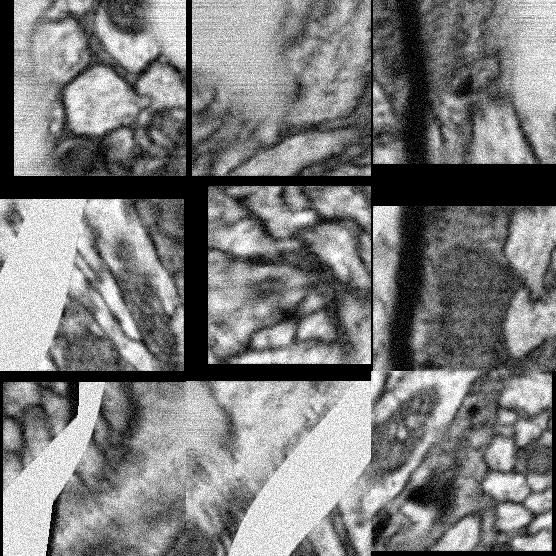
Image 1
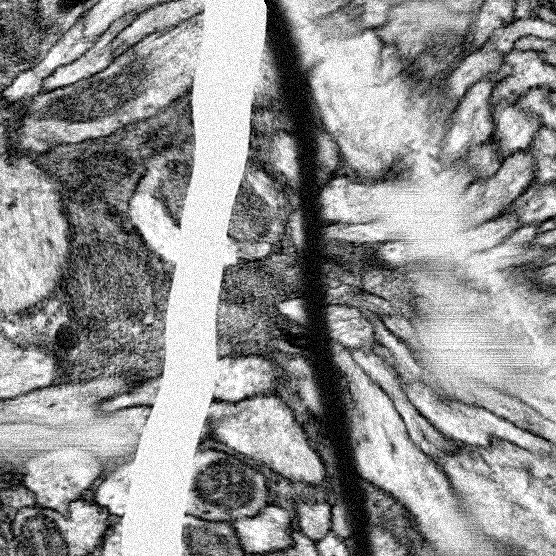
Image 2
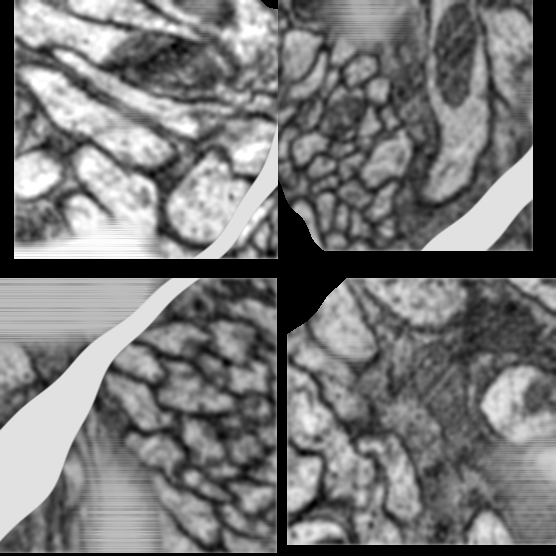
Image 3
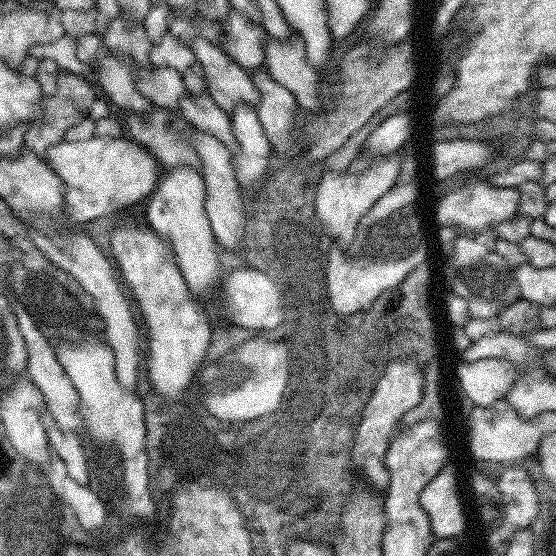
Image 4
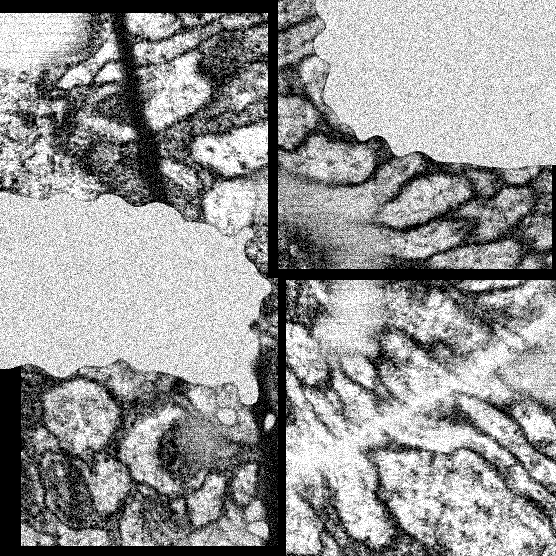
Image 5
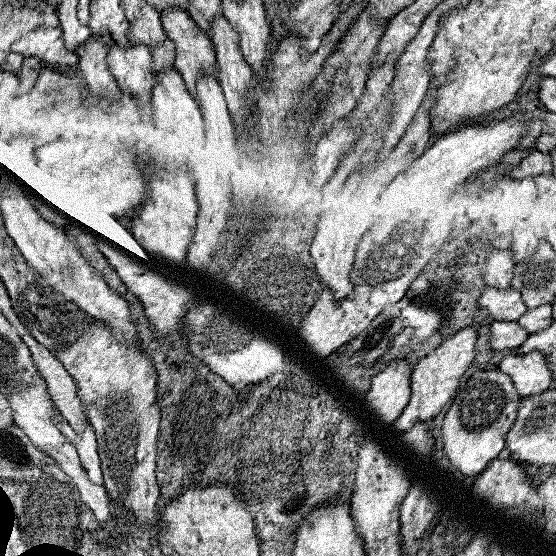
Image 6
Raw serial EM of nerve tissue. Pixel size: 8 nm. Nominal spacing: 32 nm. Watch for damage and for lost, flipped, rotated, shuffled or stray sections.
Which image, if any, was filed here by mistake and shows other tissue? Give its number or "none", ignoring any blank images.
none

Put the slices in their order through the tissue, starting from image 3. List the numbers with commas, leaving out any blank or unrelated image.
3, 4, 1, 6, 2, 5

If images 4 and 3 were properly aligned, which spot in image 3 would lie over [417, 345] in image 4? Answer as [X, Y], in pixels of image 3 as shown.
[419, 540]

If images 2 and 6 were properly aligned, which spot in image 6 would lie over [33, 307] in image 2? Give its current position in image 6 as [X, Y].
[257, 537]

